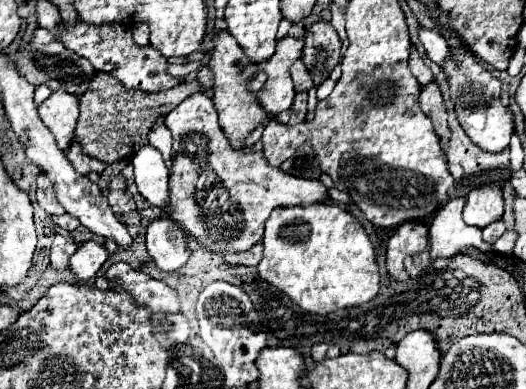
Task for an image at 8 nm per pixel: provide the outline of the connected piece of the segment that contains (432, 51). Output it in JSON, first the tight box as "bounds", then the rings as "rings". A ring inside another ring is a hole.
{"bounds":[420,28,450,66],"rings":[[[420,28],[420,40],[426,48],[426,56],[436,62],[438,66],[444,66],[444,62],[450,62],[450,48],[448,48],[448,42],[444,42],[444,38],[438,34],[438,32],[432,32],[432,30],[424,30]]]}

